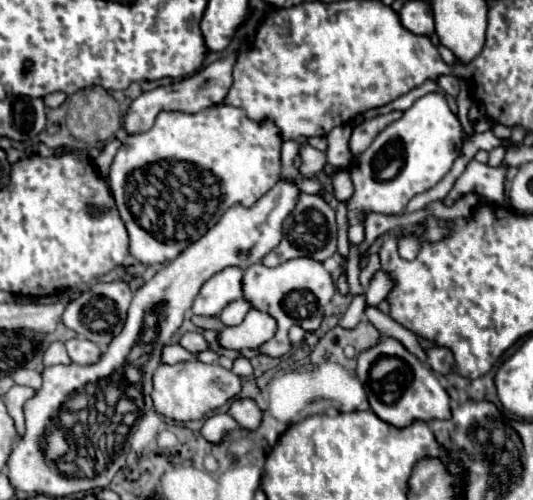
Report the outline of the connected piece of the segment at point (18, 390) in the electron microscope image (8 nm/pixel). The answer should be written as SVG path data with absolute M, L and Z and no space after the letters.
M12 386L8 390L8 394L4 396L4 404L6 404L10 416L14 418L14 426L18 430L20 438L24 436L24 404L32 396L36 396L36 390L28 388L28 386Z

